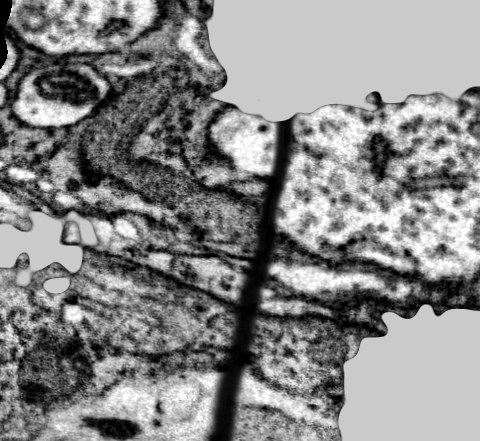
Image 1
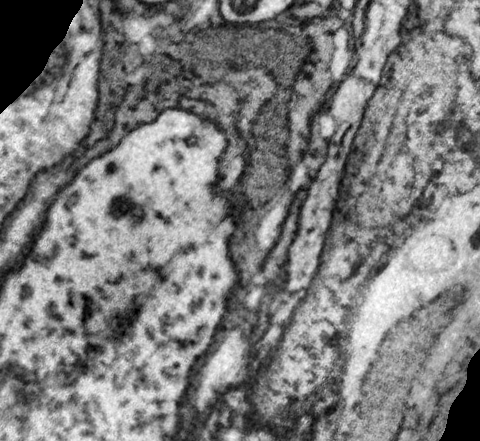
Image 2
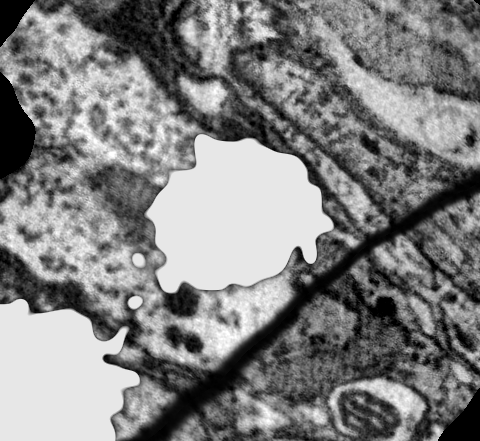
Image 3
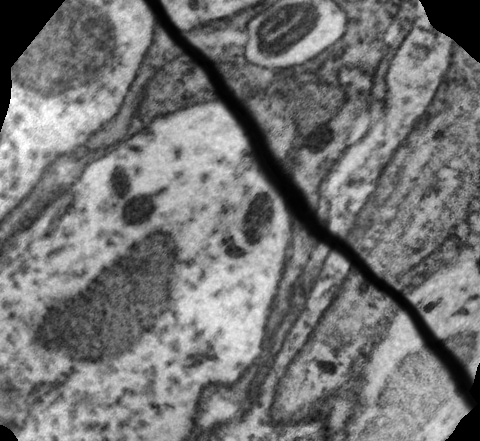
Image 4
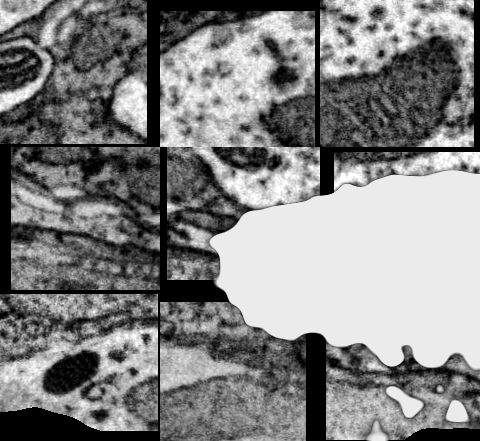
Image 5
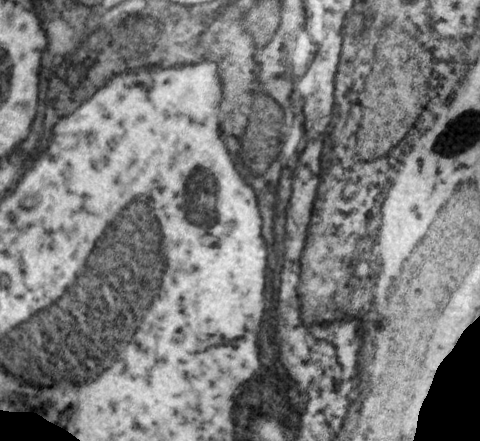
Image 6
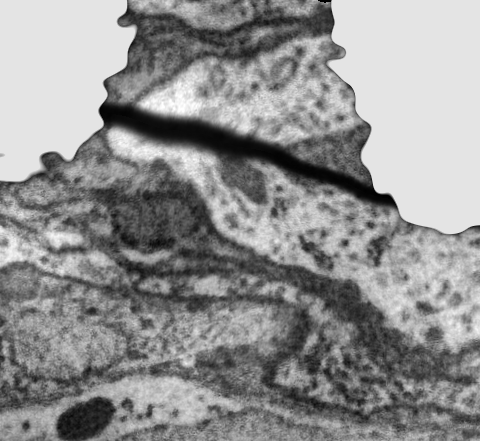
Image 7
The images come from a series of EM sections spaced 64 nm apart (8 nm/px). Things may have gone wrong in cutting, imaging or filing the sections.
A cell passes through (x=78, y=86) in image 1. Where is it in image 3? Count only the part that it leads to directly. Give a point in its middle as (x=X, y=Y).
(x=383, y=410)

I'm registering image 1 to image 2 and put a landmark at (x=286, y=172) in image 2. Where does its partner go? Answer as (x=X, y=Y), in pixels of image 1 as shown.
(x=189, y=232)

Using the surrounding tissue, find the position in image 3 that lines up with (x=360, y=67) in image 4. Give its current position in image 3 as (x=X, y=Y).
(x=433, y=357)

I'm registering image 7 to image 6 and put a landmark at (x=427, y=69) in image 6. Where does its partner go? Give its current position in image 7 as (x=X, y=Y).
(x=35, y=365)

